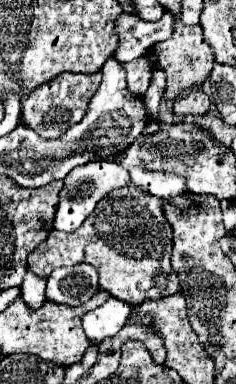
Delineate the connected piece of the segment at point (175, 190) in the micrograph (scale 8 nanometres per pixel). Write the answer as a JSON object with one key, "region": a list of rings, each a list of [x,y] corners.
{"region":[[[131,168],[131,182],[141,188],[143,192],[149,192],[151,196],[157,198],[169,198],[175,194],[183,194],[185,180],[175,174],[165,174],[165,172],[149,172],[145,168]]]}

